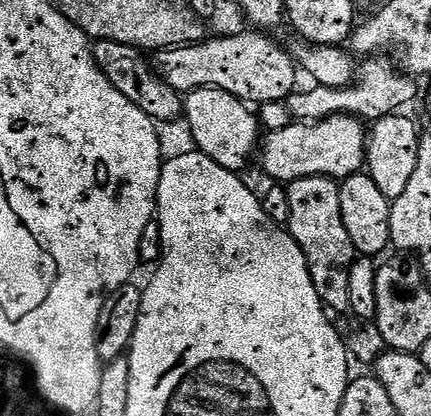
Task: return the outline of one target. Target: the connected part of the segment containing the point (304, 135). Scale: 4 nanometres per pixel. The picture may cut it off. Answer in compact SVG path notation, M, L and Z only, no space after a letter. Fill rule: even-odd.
M333 115L316 121L292 121L285 129L270 131L259 147L261 167L278 184L325 175L338 181L358 174L367 163L367 127L353 115Z

